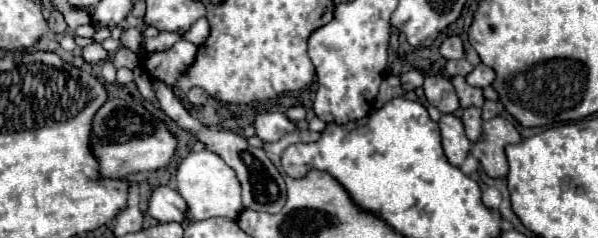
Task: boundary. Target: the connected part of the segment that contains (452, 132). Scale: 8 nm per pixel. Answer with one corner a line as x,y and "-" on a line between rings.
444,114
438,124
440,124
442,146
444,146
444,154
446,154
448,162
452,166
460,166
464,162
464,158
468,156
470,146
472,146
472,142
464,134
462,120
454,114

